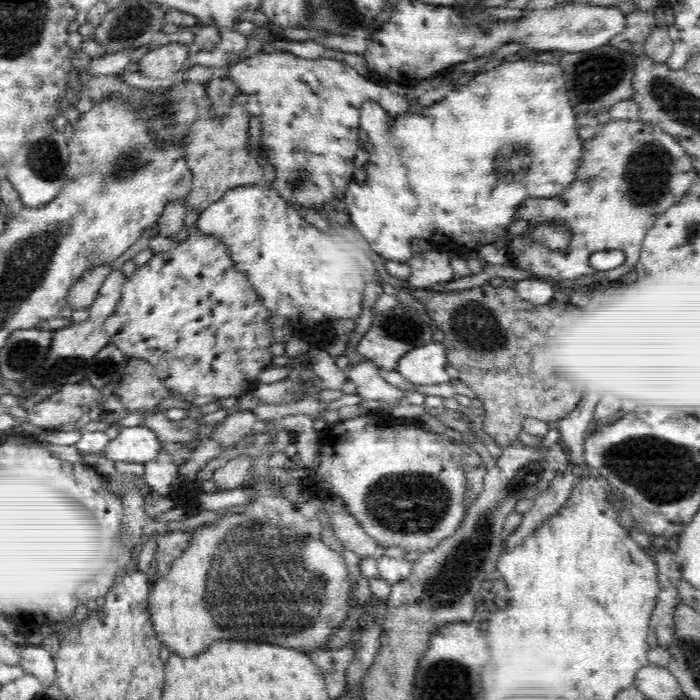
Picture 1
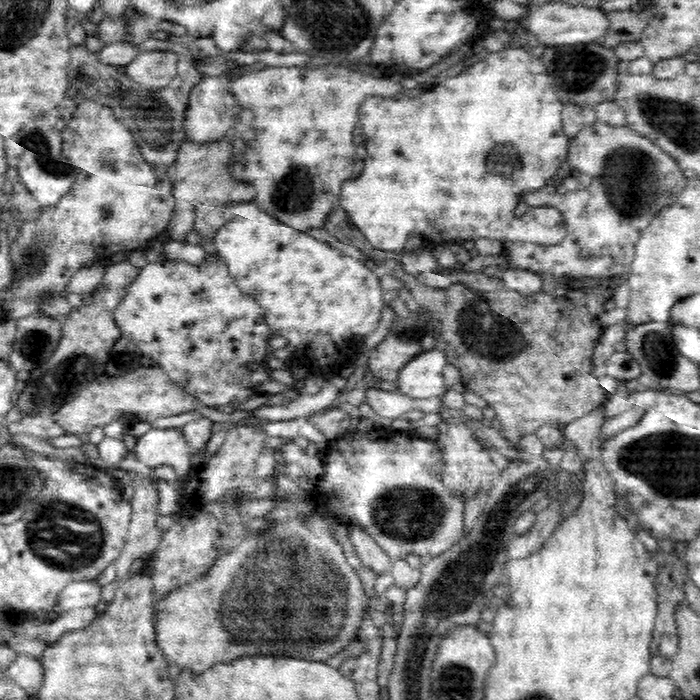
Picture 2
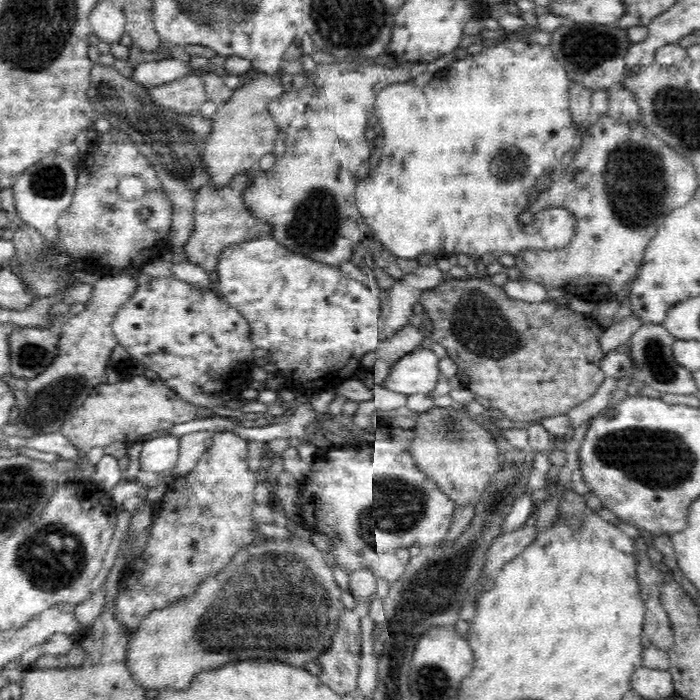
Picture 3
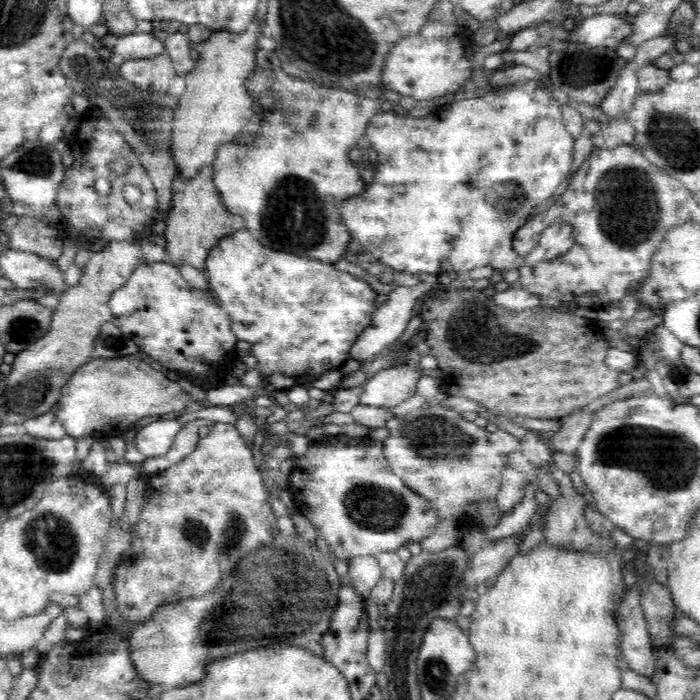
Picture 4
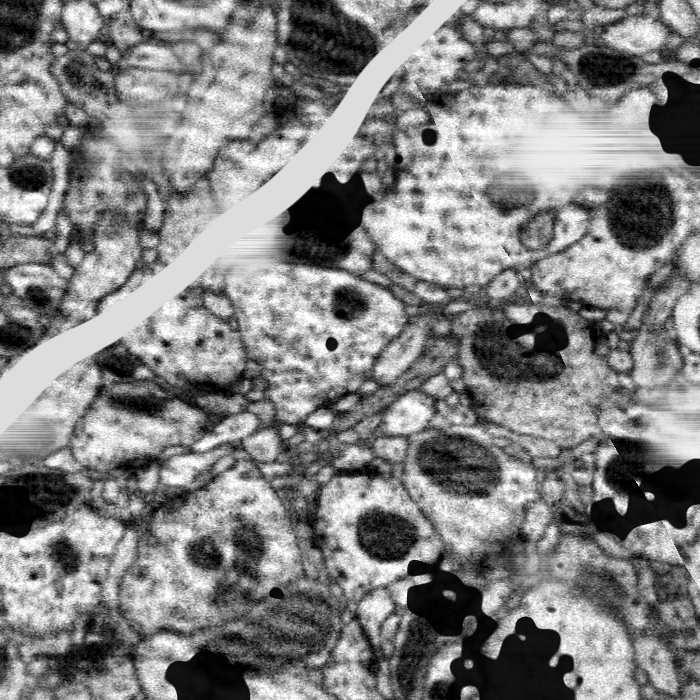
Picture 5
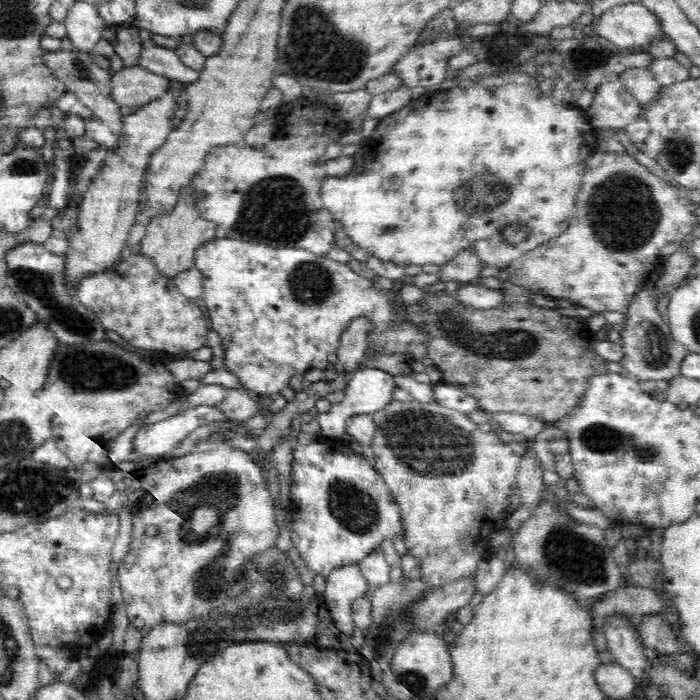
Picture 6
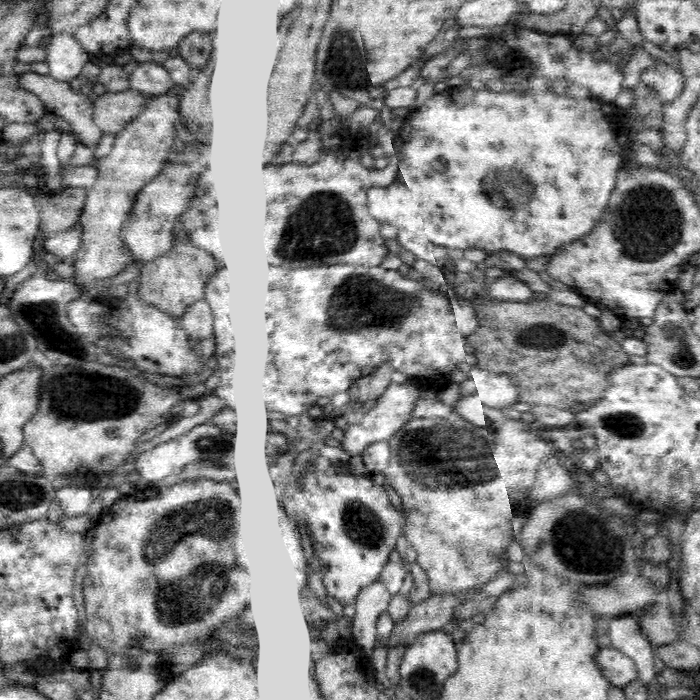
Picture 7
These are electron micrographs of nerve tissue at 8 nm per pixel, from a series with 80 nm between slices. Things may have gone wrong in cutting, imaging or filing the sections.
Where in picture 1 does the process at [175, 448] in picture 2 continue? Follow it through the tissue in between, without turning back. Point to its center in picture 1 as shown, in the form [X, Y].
[135, 445]

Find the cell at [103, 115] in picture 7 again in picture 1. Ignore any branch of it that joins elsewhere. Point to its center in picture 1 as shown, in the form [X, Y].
[167, 61]

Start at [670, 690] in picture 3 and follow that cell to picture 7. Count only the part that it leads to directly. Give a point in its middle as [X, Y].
[620, 670]

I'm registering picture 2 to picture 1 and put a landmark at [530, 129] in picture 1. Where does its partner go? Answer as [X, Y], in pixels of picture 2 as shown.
[519, 119]

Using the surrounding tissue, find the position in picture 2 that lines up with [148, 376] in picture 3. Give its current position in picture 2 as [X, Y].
[150, 366]

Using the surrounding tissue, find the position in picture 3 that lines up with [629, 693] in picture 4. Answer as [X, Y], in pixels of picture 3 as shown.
[644, 673]

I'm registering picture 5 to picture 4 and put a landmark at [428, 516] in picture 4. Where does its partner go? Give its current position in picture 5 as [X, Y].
[448, 540]

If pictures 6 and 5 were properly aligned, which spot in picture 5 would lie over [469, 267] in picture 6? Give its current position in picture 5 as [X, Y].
[510, 289]

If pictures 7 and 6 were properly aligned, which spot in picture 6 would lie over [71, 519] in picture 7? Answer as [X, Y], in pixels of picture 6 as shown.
[101, 512]

